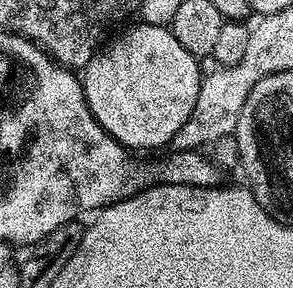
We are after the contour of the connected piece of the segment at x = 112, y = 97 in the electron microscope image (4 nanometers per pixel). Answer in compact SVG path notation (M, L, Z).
M137 22L134 28L121 32L113 41L102 43L93 53L91 62L83 69L85 101L91 114L118 140L124 148L161 148L170 143L179 126L191 118L191 110L195 110L195 98L199 98L199 86L203 79L203 71L198 57L183 50L179 38L175 38L172 27Z

